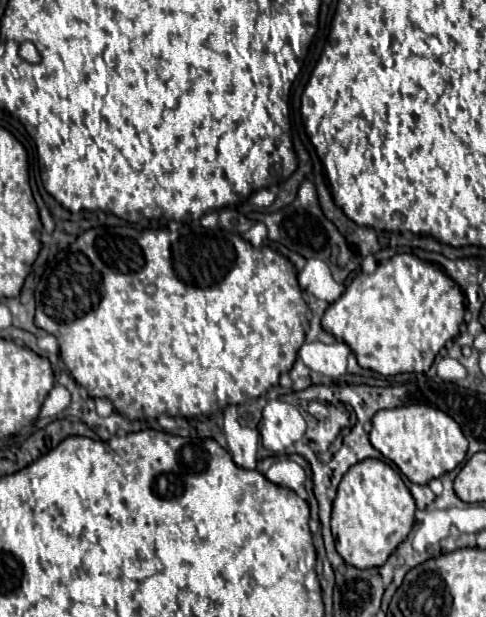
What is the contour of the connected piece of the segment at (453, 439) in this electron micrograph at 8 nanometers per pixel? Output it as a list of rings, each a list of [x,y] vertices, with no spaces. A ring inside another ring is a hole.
[[[411,404],[403,408],[379,410],[373,416],[373,430],[369,432],[371,444],[415,484],[427,484],[445,472],[455,470],[467,452],[467,438],[463,436],[457,422],[445,412],[425,406]]]

